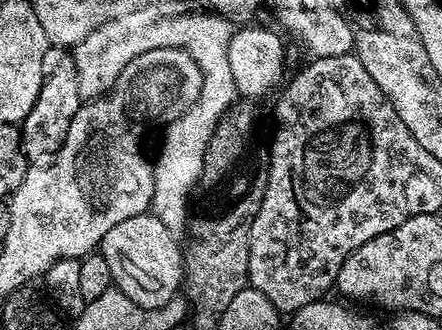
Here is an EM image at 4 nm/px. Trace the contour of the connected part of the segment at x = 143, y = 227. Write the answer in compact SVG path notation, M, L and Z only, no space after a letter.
M152 213L123 219L107 231L99 251L111 270L114 286L143 309L165 306L176 298L184 278L184 254L174 232Z

